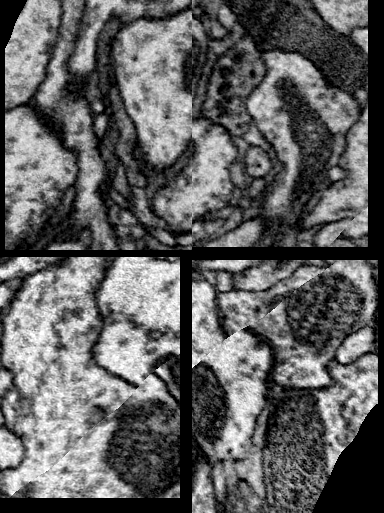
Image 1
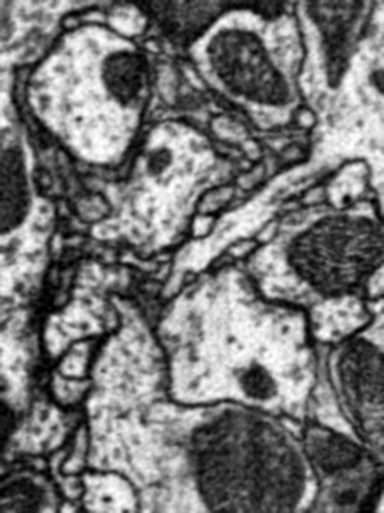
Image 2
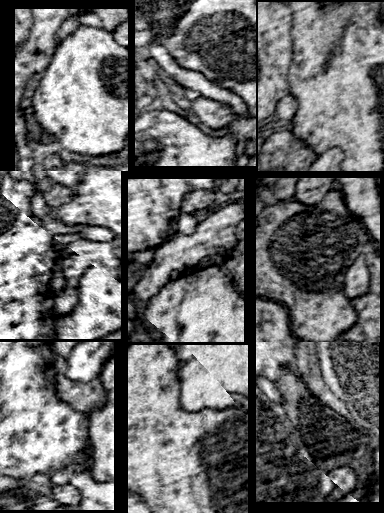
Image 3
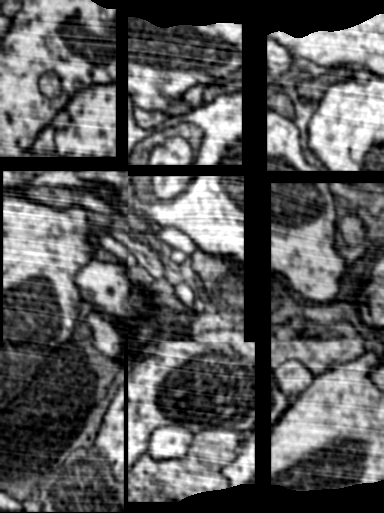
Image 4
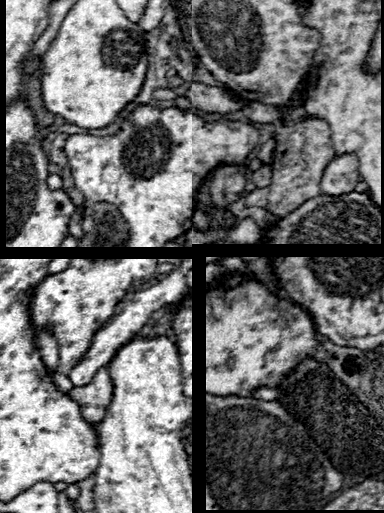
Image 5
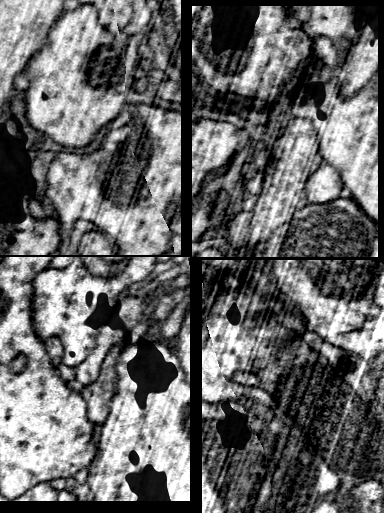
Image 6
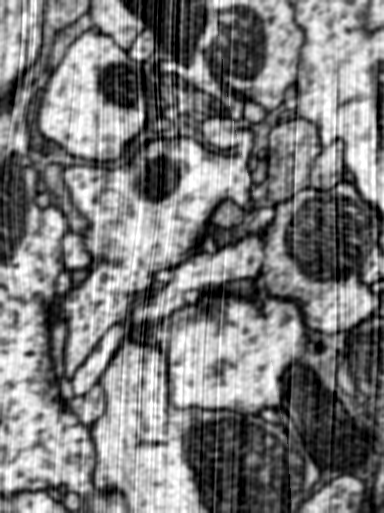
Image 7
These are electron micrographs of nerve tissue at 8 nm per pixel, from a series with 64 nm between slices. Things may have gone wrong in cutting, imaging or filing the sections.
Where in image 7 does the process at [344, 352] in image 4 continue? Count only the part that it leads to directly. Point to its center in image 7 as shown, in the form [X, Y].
[291, 150]

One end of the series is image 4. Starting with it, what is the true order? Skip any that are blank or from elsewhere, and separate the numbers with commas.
4, 6, 5, 7, 3, 2, 1

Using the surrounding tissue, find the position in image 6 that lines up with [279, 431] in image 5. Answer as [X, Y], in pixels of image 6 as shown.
[276, 422]

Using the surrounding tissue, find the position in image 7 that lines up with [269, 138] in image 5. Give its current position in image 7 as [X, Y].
[268, 138]

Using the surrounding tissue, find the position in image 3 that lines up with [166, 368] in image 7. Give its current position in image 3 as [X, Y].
[180, 366]

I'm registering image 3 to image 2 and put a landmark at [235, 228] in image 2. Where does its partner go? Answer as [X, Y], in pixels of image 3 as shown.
[216, 228]

